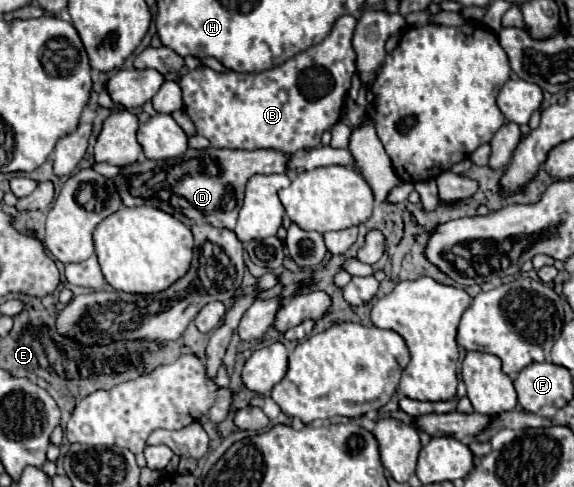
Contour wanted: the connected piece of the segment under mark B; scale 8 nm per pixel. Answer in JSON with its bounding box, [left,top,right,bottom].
[178,16,356,154]

